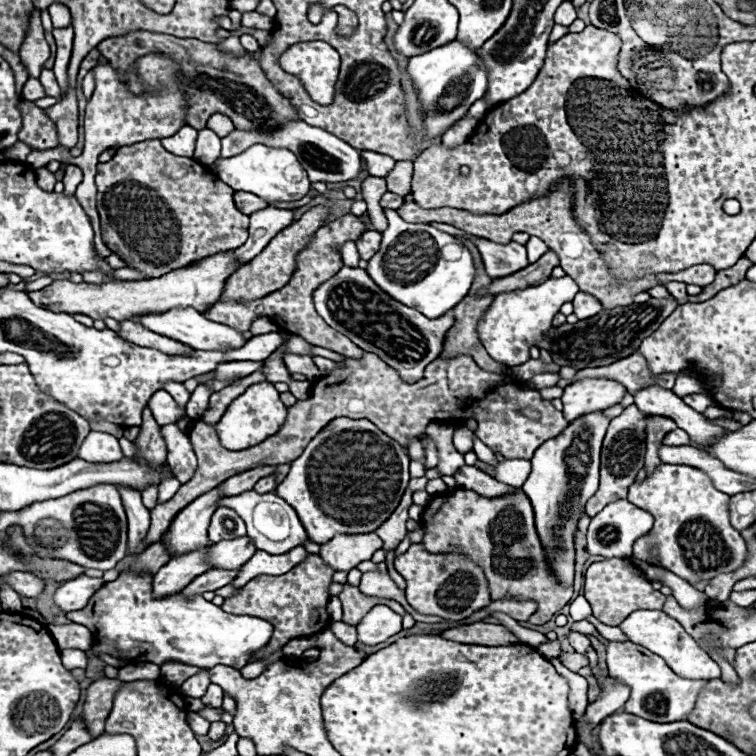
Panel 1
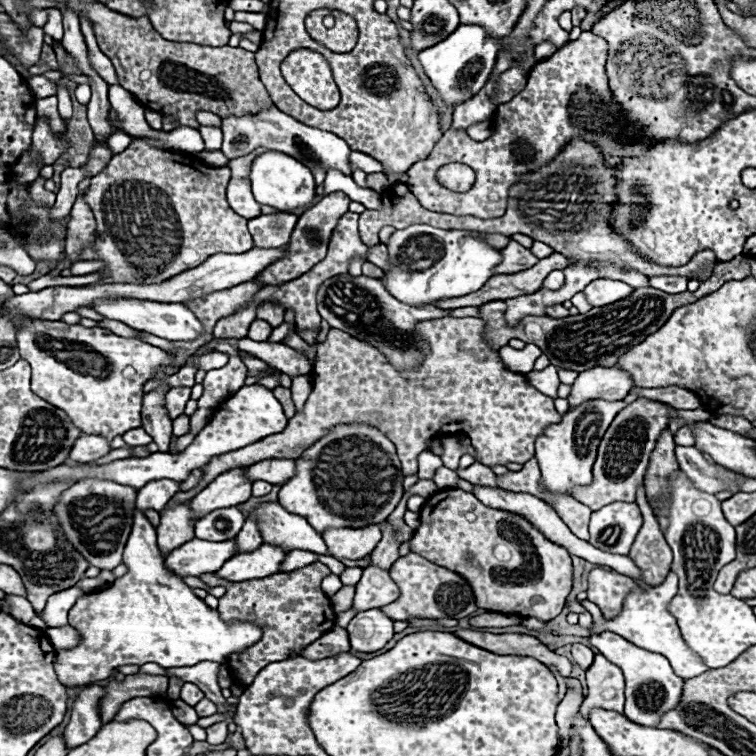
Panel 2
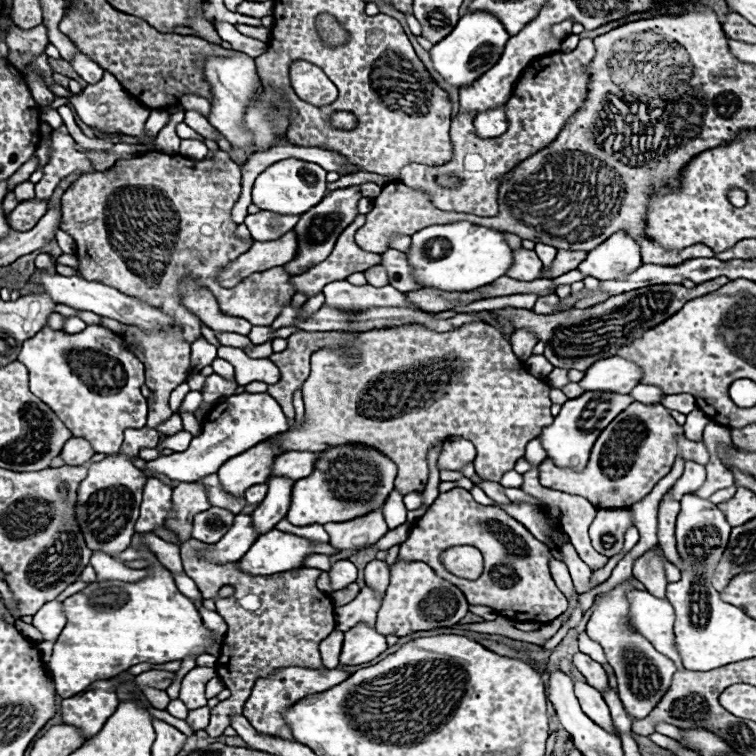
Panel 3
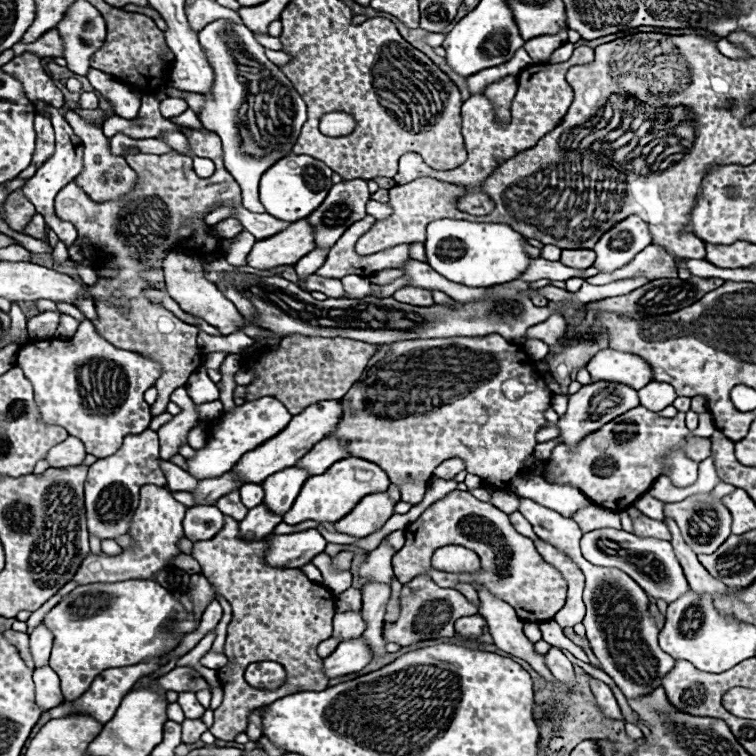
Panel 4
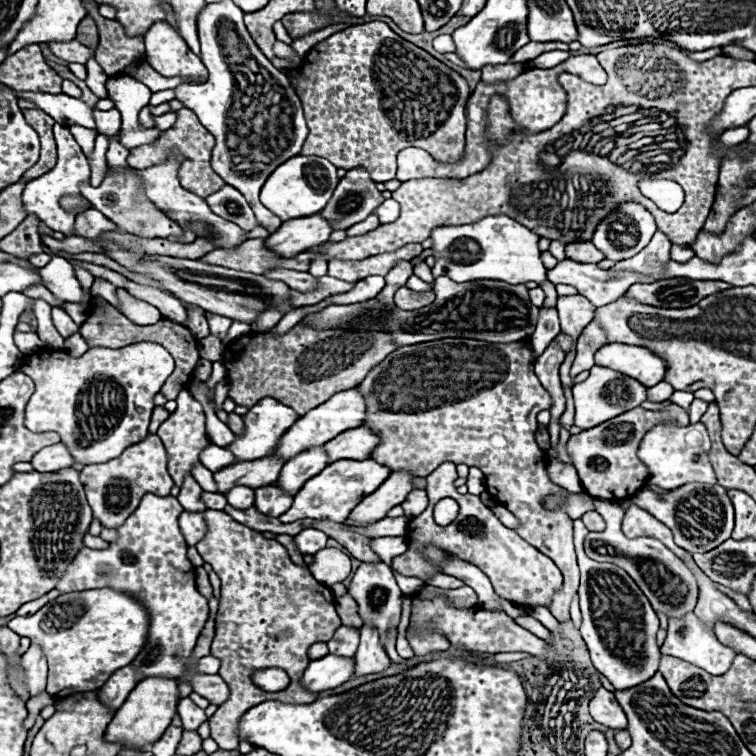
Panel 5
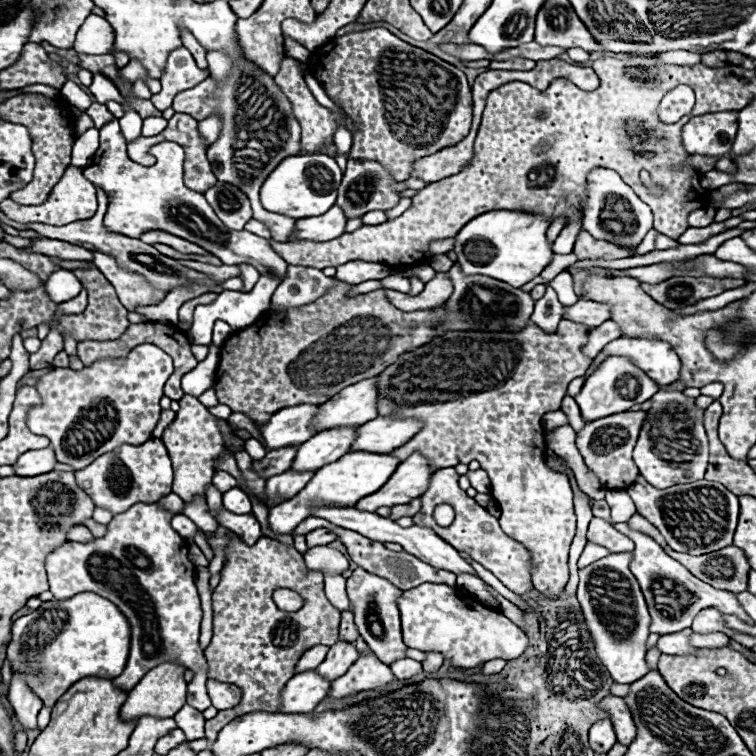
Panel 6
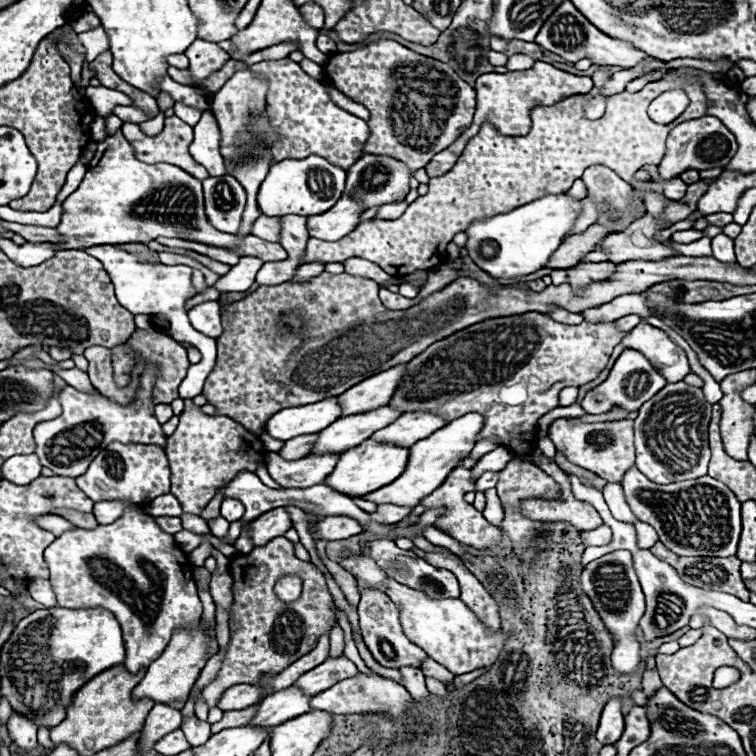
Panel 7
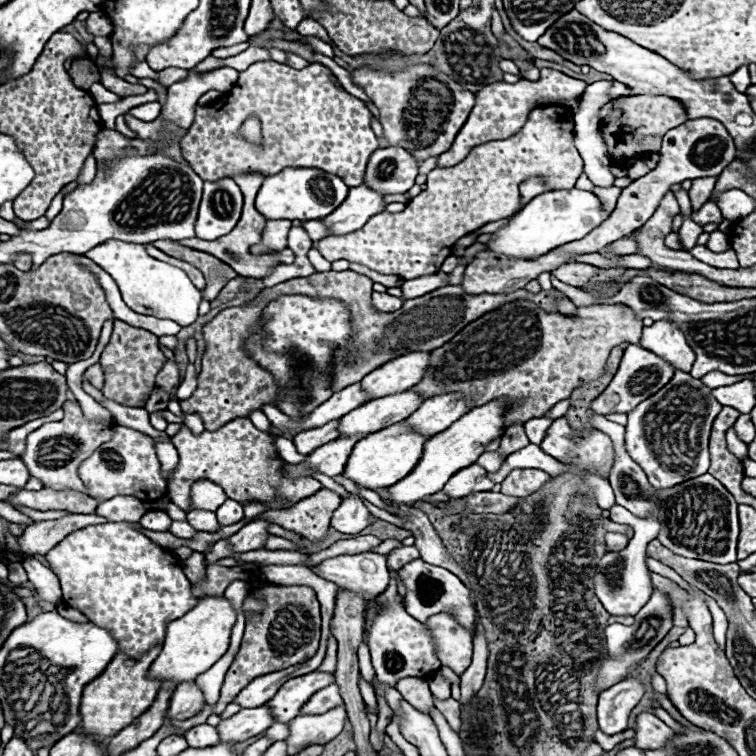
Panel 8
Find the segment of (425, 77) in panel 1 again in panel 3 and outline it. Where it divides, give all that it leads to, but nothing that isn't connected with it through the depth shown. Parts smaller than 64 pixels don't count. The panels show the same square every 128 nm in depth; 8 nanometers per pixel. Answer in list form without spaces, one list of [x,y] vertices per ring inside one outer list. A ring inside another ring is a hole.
[[[484,10],[470,12],[458,20],[454,30],[442,42],[434,44],[434,48],[430,50],[432,64],[444,76],[446,82],[450,82],[456,88],[462,88],[478,80],[500,60],[508,40],[510,40],[510,34],[506,34],[506,28],[500,24],[498,18],[494,18],[492,14],[486,14]]]

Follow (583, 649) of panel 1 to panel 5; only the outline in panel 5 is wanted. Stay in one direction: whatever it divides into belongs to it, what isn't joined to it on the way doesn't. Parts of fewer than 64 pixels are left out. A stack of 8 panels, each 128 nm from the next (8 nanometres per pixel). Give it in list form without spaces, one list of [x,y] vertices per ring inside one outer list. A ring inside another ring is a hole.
[[[600,688],[596,692],[596,696],[590,700],[590,714],[596,722],[600,722],[612,730],[626,728],[626,714],[622,712],[614,694],[608,692],[606,688]]]

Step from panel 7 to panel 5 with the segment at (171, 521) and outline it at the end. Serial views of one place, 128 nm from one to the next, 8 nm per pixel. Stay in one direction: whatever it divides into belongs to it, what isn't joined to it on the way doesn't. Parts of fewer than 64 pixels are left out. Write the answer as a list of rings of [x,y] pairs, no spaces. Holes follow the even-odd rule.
[[[184,512],[178,518],[180,530],[188,542],[188,546],[194,546],[198,542],[198,538],[202,538],[206,534],[206,526],[204,526],[204,516],[202,514],[190,514]]]

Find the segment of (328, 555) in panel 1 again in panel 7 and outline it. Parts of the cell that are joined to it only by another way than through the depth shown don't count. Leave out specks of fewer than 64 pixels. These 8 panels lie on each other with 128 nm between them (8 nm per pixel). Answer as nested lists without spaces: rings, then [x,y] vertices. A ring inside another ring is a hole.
[[[470,412],[446,424],[444,428],[436,430],[432,436],[416,442],[410,448],[410,460],[408,460],[406,470],[394,482],[390,482],[390,486],[382,486],[382,490],[374,490],[374,494],[366,494],[366,500],[374,504],[396,504],[396,506],[410,506],[410,508],[418,506],[422,498],[426,498],[438,486],[442,486],[450,470],[460,466],[464,458],[470,456],[478,438],[478,430],[482,430],[482,418],[480,414]]]

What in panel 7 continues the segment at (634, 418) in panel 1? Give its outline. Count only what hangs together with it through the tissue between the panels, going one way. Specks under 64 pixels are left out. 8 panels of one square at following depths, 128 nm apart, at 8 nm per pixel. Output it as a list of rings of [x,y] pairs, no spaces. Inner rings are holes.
[[[560,418],[554,420],[548,436],[554,442],[556,450],[560,450],[568,462],[586,468],[600,478],[608,482],[620,482],[622,474],[634,464],[634,430],[632,430],[632,420],[620,420],[620,422],[578,422],[570,418]]]

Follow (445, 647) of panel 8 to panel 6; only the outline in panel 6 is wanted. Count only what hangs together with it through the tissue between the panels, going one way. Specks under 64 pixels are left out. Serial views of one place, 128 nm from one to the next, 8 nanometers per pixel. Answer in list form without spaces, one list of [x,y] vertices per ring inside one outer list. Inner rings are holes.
[[[420,584],[416,588],[404,590],[402,596],[398,598],[398,608],[402,618],[404,644],[408,648],[416,648],[422,652],[440,652],[444,654],[444,660],[448,660],[454,668],[460,668],[460,670],[470,670],[496,658],[502,658],[502,660],[518,658],[528,646],[526,634],[516,624],[512,624],[504,614],[488,610],[476,598],[470,598],[464,592],[456,592],[446,584]]]

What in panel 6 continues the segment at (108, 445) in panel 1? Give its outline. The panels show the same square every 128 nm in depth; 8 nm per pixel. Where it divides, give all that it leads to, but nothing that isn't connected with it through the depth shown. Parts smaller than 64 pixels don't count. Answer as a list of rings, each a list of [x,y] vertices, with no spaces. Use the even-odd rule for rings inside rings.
[[[52,448],[42,450],[28,450],[24,452],[16,464],[12,464],[14,474],[18,476],[34,476],[34,474],[46,474],[56,466],[56,456]]]

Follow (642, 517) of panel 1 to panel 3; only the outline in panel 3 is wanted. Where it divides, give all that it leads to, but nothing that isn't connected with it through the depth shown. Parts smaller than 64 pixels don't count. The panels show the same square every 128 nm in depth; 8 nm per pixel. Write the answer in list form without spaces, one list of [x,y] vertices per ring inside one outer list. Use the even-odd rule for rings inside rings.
[[[614,508],[614,510],[600,510],[598,518],[594,520],[594,524],[590,526],[590,538],[592,538],[592,546],[594,550],[598,550],[600,554],[614,558],[622,552],[624,548],[624,535],[632,524],[632,515],[628,510],[622,508]],[[610,534],[616,538],[616,542],[612,544],[612,548],[604,548],[600,536]]]

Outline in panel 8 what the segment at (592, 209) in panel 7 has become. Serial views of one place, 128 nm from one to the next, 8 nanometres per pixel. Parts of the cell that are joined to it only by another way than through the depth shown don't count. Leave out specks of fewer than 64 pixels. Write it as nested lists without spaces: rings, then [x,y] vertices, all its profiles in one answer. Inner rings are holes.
[[[612,186],[612,188],[594,188],[594,194],[604,202],[604,206],[608,210],[614,210],[620,192],[622,192],[622,188],[618,188],[618,186]]]

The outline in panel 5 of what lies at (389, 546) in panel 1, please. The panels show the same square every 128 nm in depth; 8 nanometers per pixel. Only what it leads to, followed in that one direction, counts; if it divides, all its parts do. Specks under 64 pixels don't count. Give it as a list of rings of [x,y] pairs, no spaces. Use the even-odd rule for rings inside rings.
[[[362,626],[360,630],[360,648],[354,656],[354,678],[358,676],[368,676],[368,674],[378,674],[390,666],[390,658],[380,646],[378,632],[374,628]]]

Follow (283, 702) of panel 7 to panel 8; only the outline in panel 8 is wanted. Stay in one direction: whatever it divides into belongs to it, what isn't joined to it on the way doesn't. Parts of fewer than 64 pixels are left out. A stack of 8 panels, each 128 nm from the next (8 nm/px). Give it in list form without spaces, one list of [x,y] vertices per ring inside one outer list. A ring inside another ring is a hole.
[[[266,706],[258,708],[242,708],[240,712],[232,714],[230,718],[222,718],[216,726],[220,742],[244,742],[252,736],[258,736],[260,732],[268,730],[274,724],[270,712]]]

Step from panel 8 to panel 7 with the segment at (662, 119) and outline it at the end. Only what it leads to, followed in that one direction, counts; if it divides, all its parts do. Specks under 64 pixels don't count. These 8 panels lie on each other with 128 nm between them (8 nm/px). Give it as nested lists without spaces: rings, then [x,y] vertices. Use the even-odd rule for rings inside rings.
[[[692,74],[668,78],[658,82],[658,86],[660,84],[662,90],[656,90],[656,84],[648,84],[644,90],[634,94],[620,92],[610,96],[606,112],[598,120],[584,118],[582,106],[586,96],[576,94],[554,106],[532,108],[532,126],[526,136],[502,136],[492,124],[484,124],[466,144],[466,150],[456,166],[444,176],[430,178],[430,190],[424,196],[418,196],[400,218],[364,220],[356,230],[338,242],[310,238],[304,262],[346,262],[356,256],[378,264],[390,276],[406,276],[414,270],[436,268],[440,264],[436,260],[440,258],[440,254],[436,254],[438,246],[446,246],[454,234],[464,232],[466,226],[482,218],[492,218],[494,214],[506,214],[518,206],[542,198],[544,194],[568,192],[574,180],[578,180],[592,164],[610,166],[630,186],[642,188],[644,182],[634,180],[636,170],[644,164],[660,164],[666,152],[668,132],[680,122],[704,116],[708,106],[702,86],[692,78]],[[670,88],[684,88],[690,98],[690,106],[678,116],[678,120],[666,126],[650,122],[650,102]]]

